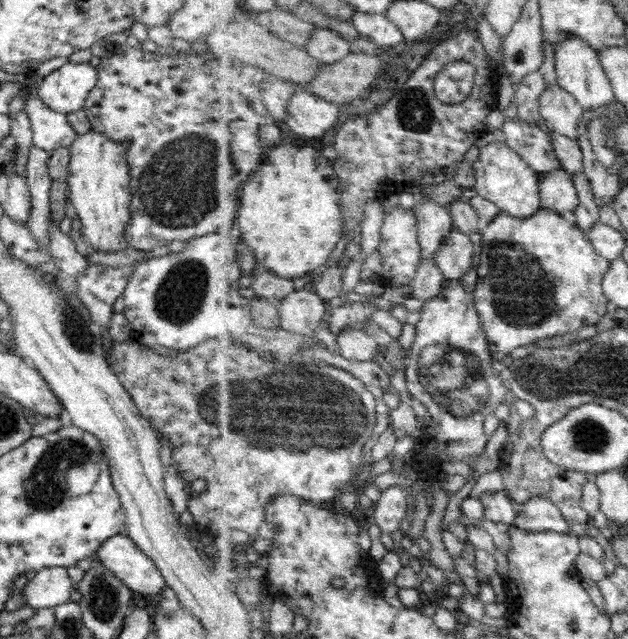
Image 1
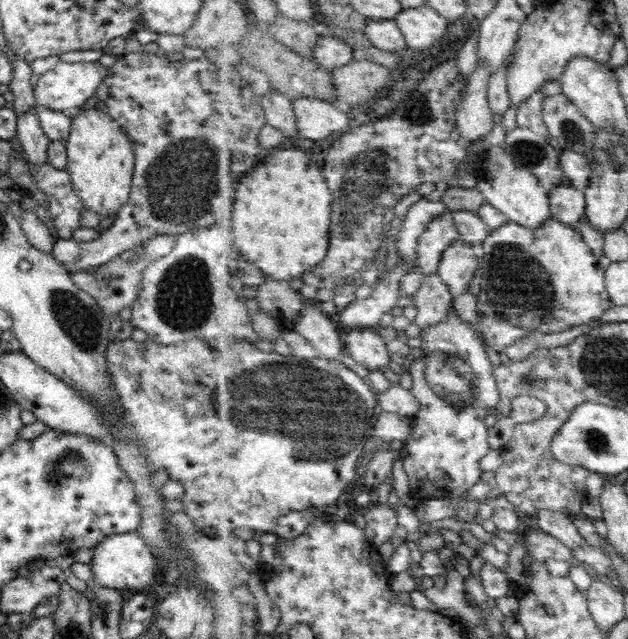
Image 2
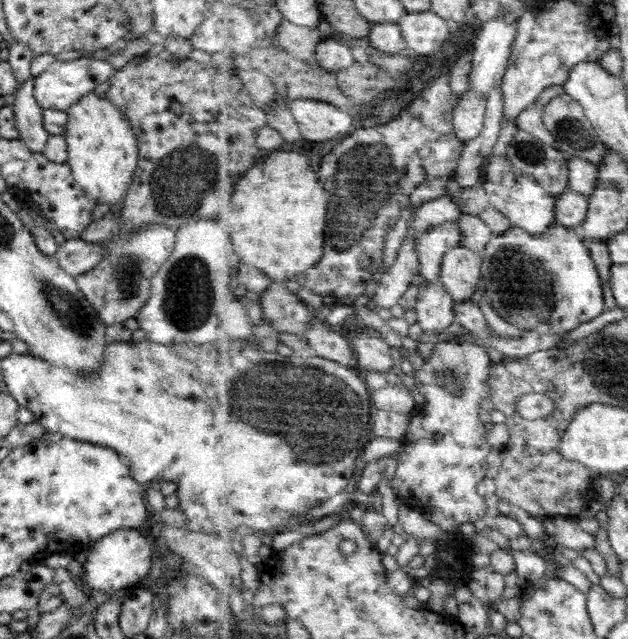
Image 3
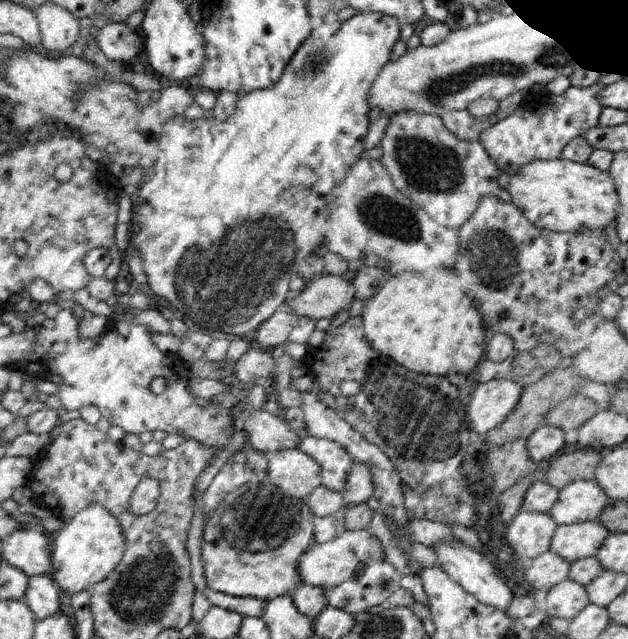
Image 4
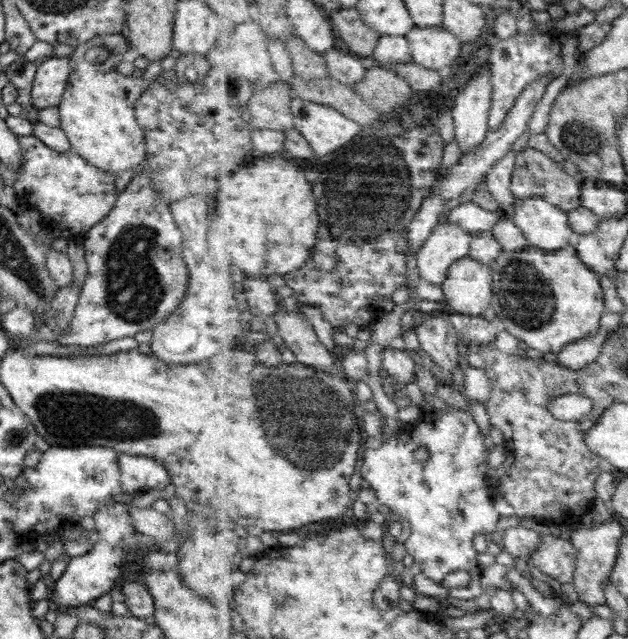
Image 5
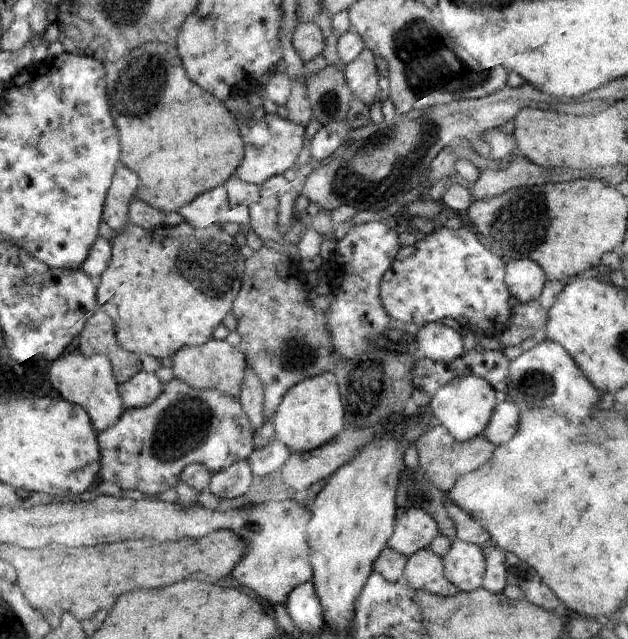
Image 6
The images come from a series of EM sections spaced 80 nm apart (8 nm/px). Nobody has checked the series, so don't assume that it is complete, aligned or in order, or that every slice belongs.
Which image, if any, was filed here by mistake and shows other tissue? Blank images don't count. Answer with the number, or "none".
6

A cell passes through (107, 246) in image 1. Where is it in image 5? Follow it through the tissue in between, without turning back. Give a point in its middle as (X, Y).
(96, 111)

